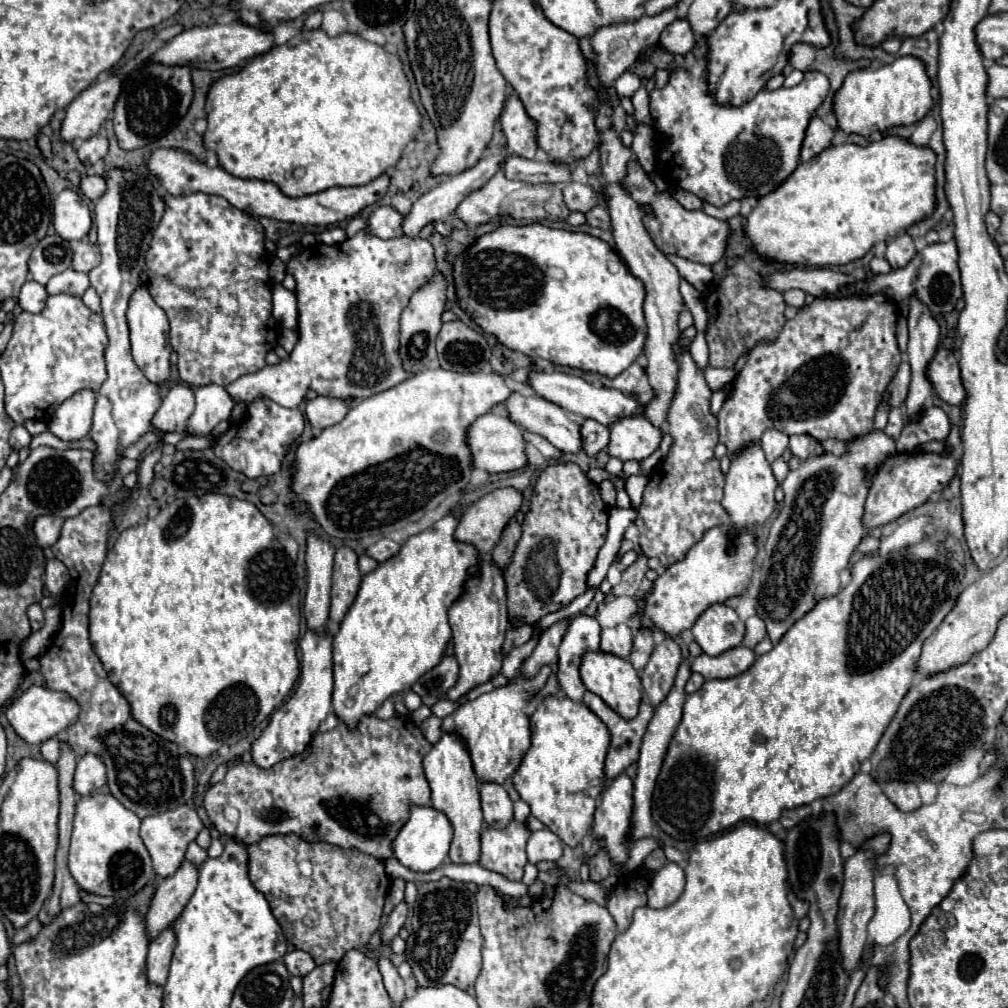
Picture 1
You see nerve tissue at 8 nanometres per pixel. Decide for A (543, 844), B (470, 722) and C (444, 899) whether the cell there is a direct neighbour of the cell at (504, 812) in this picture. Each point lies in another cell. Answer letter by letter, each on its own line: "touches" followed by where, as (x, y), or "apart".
A: apart
B: touches (491, 780)
C: apart

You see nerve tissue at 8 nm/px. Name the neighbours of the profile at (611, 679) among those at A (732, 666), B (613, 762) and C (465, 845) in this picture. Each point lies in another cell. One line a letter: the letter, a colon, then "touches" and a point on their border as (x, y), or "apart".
A: apart
B: touches (613, 708)
C: apart

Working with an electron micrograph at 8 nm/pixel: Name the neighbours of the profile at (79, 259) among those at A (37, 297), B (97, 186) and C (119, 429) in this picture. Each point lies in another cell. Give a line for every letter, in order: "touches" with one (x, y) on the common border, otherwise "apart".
A: apart
B: apart
C: touches (100, 258)

